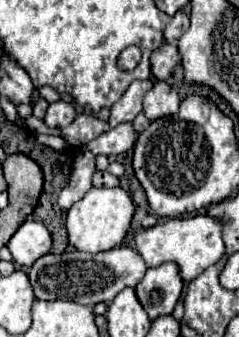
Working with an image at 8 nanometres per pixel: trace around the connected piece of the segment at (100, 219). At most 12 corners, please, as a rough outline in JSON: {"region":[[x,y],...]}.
{"region":[[91,187],[67,213],[69,243],[119,247],[135,205],[121,187]]}

